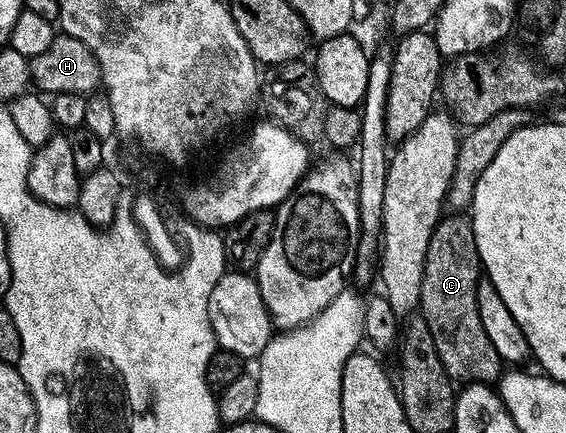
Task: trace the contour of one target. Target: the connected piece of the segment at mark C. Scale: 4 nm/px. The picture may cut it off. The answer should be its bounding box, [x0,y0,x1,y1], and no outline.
[418,213,503,385]

